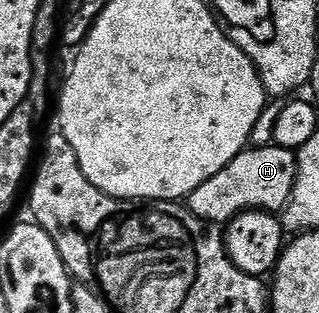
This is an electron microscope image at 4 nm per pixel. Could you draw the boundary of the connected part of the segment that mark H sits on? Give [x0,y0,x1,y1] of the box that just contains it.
[185,146,297,224]

